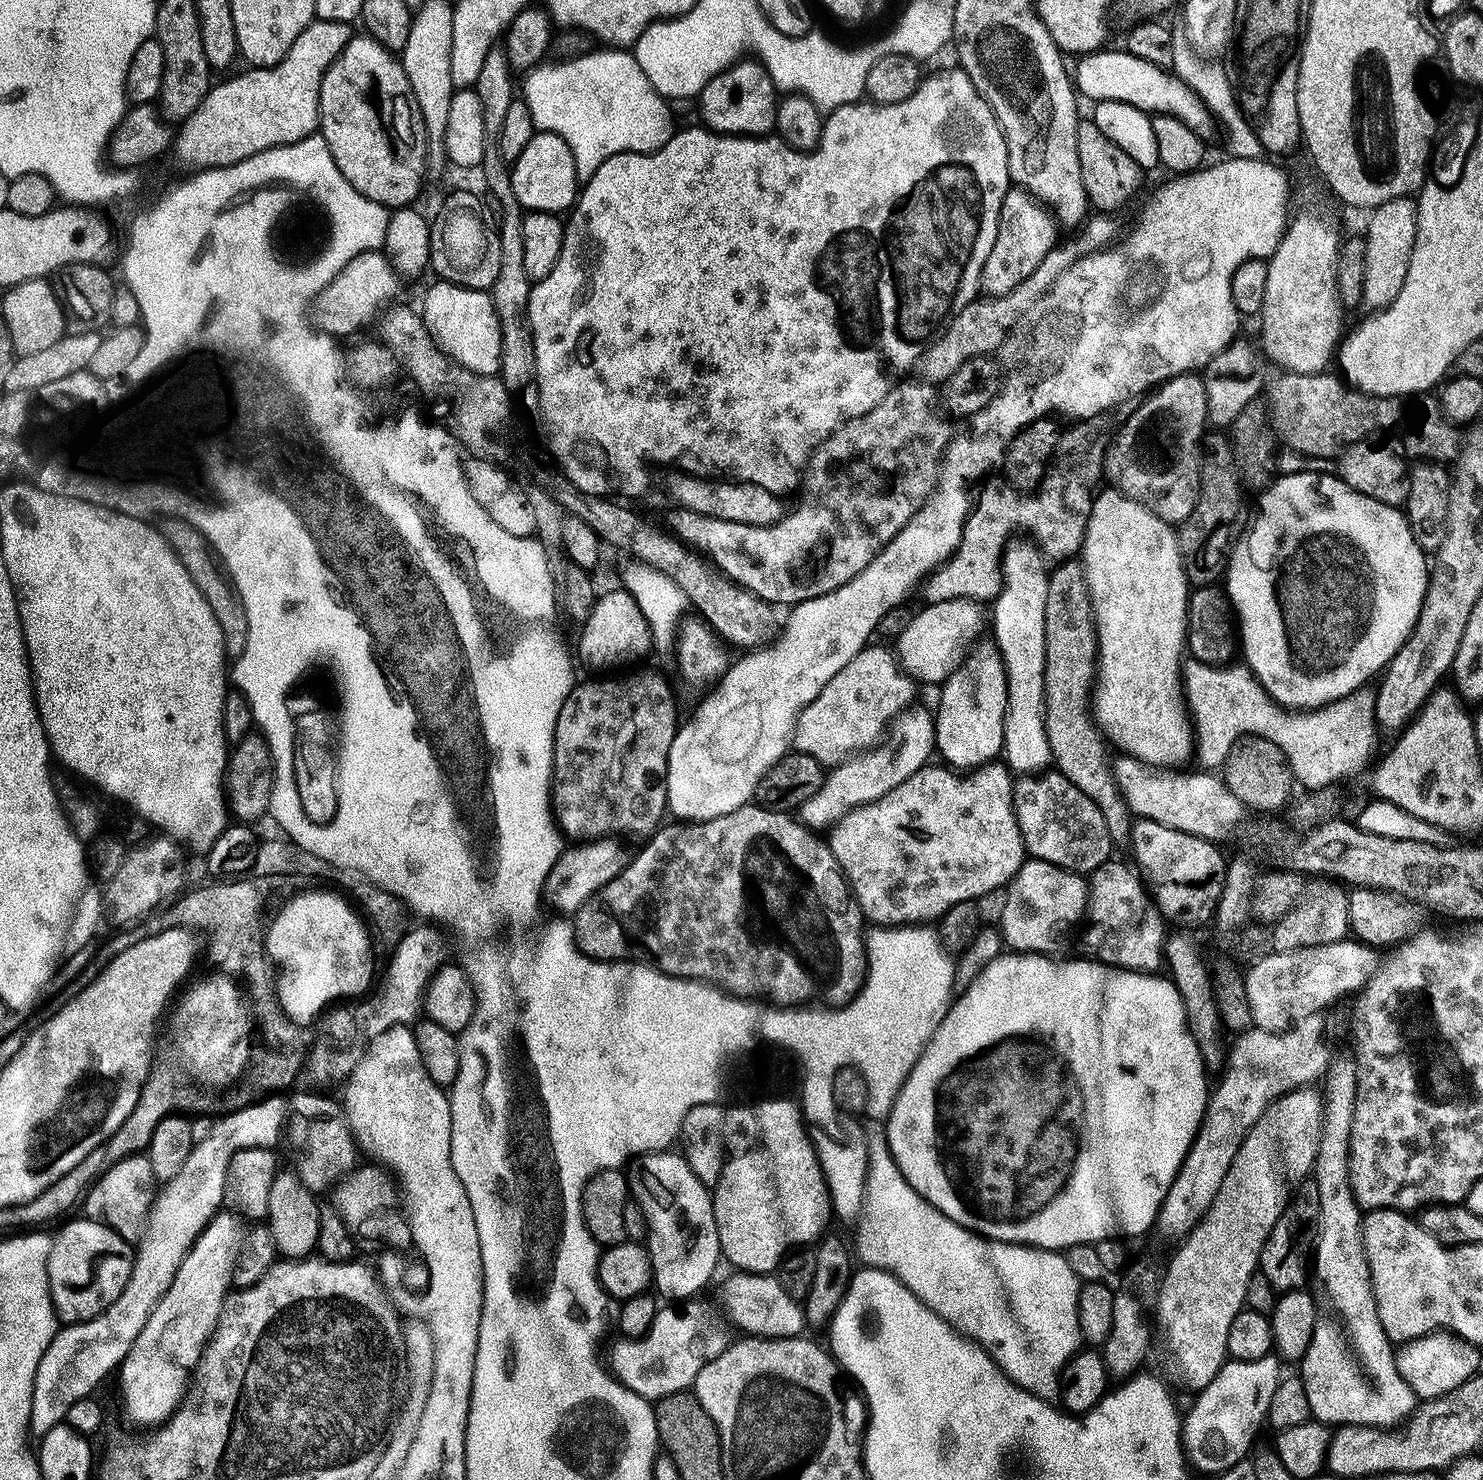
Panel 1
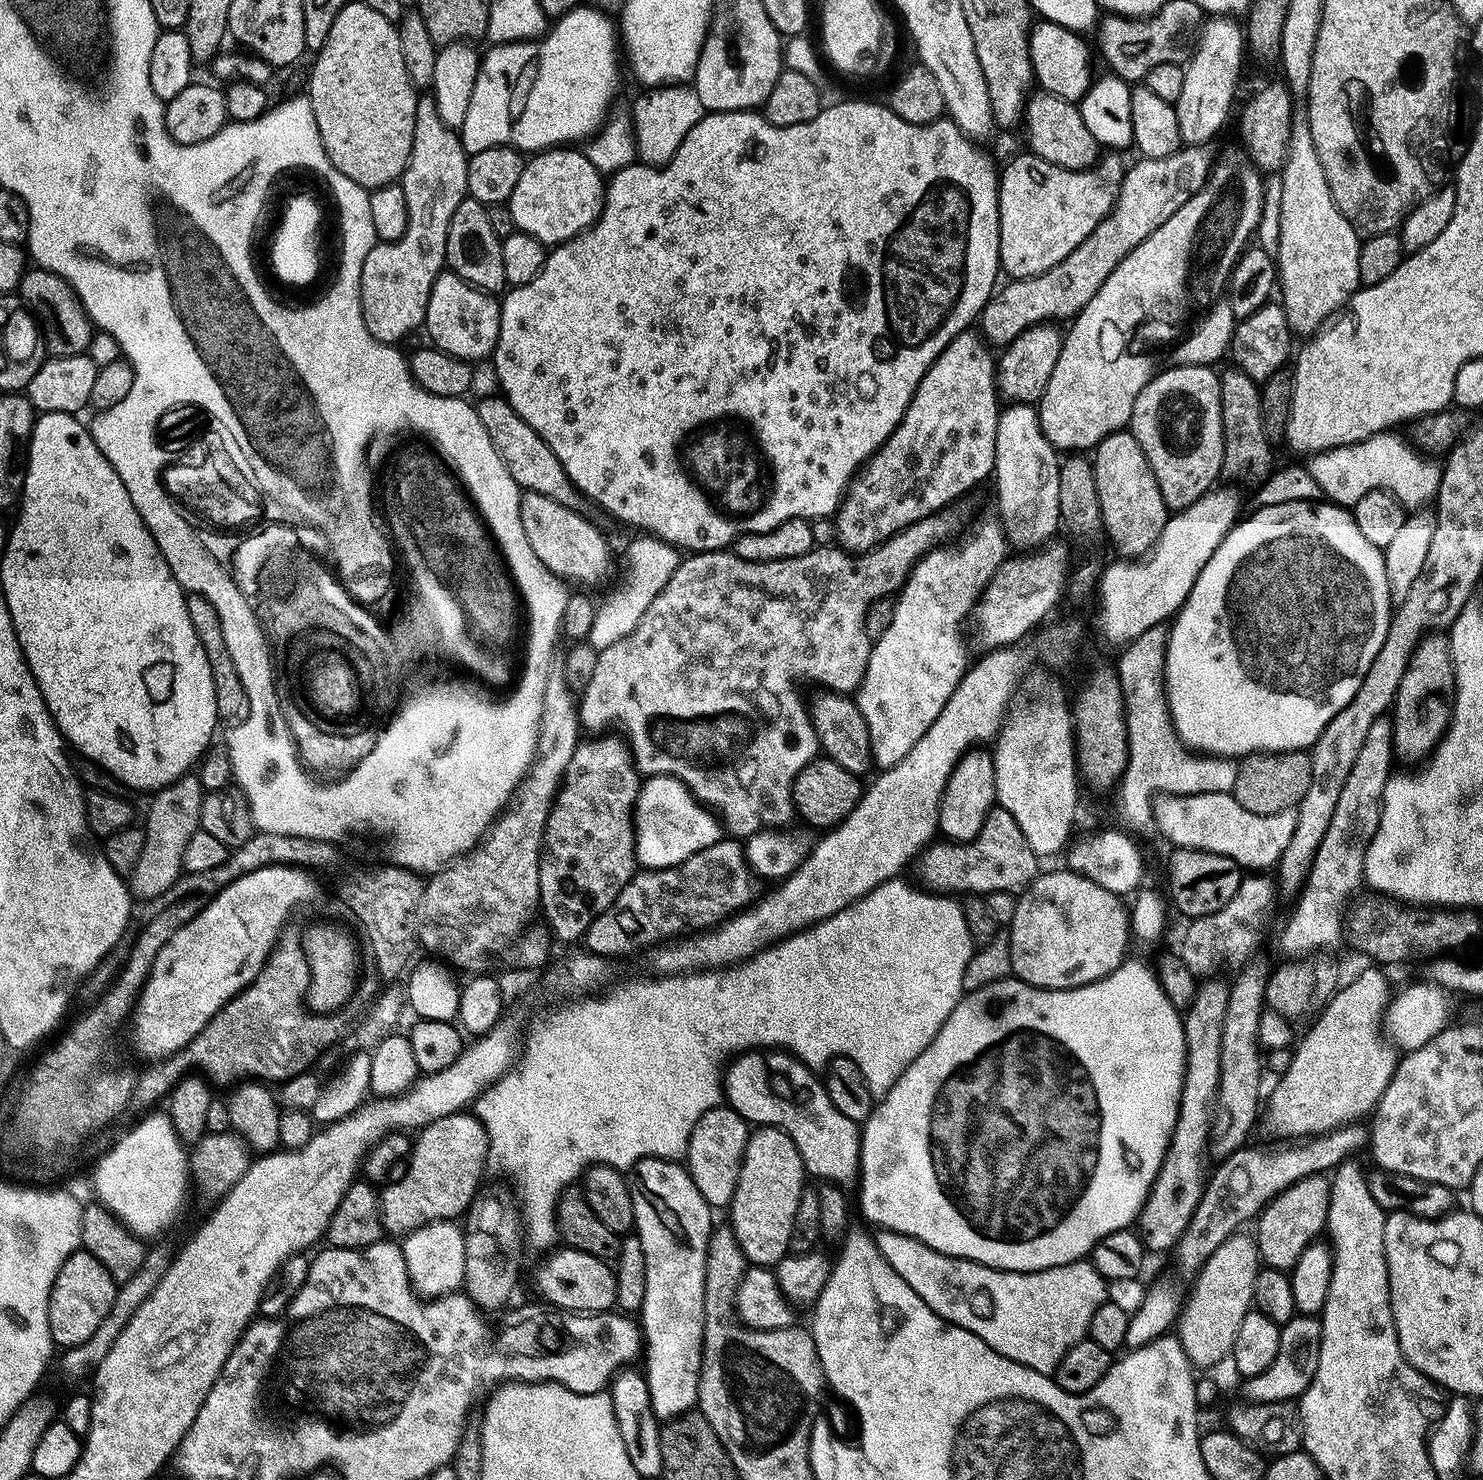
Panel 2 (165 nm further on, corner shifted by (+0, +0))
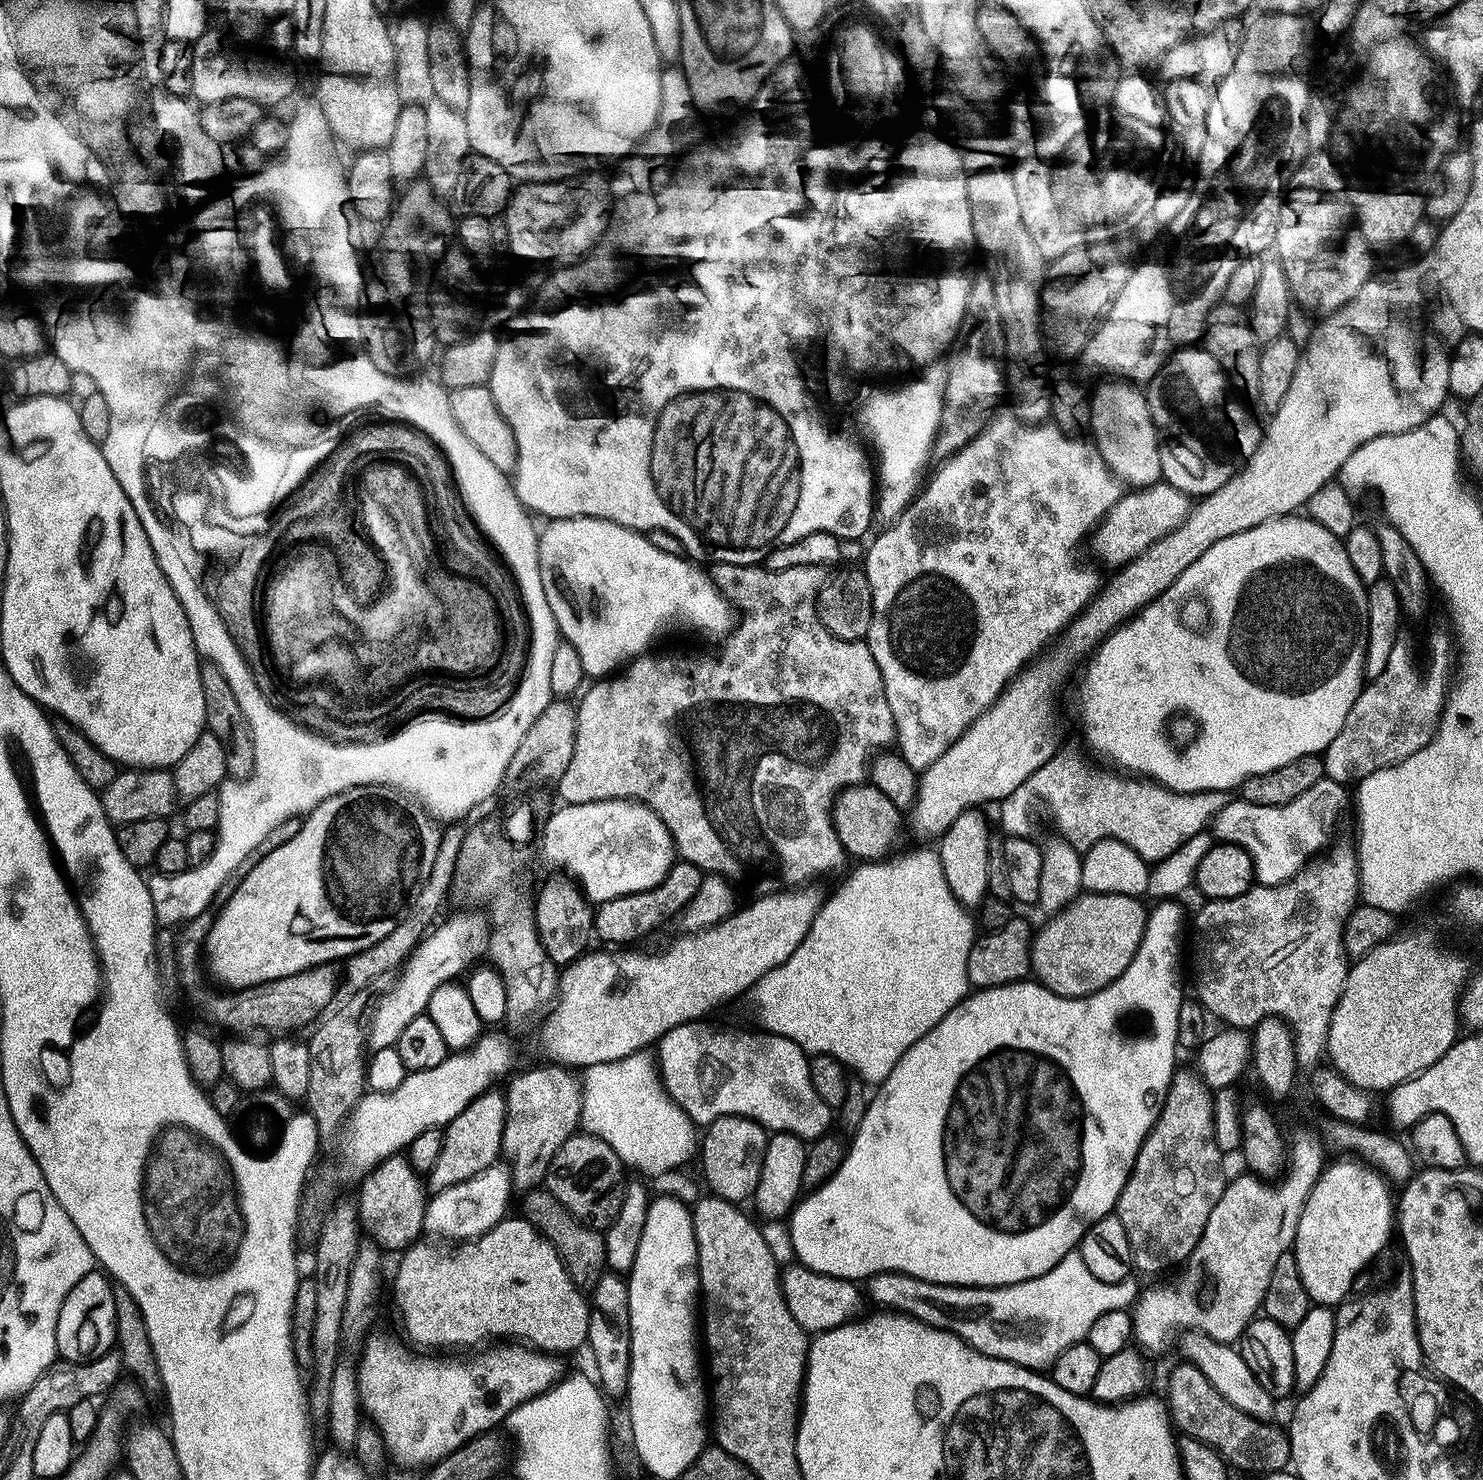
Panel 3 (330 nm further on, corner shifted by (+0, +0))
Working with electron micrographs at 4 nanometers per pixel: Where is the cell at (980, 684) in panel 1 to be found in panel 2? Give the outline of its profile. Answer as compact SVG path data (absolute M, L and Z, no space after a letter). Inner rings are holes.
M969 750L960 757L956 769L948 775L948 781L940 795L940 805L936 811L938 832L941 837L952 842L973 840L980 833L989 812L996 804L993 753L976 751L980 750Z

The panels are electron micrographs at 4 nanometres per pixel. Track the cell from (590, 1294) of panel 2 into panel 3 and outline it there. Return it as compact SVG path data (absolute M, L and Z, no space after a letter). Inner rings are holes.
M505 1218L498 1221L486 1234L476 1237L474 1240L461 1240L459 1242L437 1242L432 1238L421 1238L409 1248L403 1249L399 1257L400 1265L396 1268L396 1308L400 1311L400 1320L408 1331L407 1339L413 1345L424 1350L472 1350L475 1344L483 1345L487 1336L497 1336L500 1342L523 1342L541 1352L553 1354L565 1354L572 1352L575 1348L584 1348L588 1338L588 1327L590 1326L590 1300L581 1289L576 1287L570 1278L566 1266L560 1261L560 1256L554 1250L554 1246L536 1227L523 1218Z

